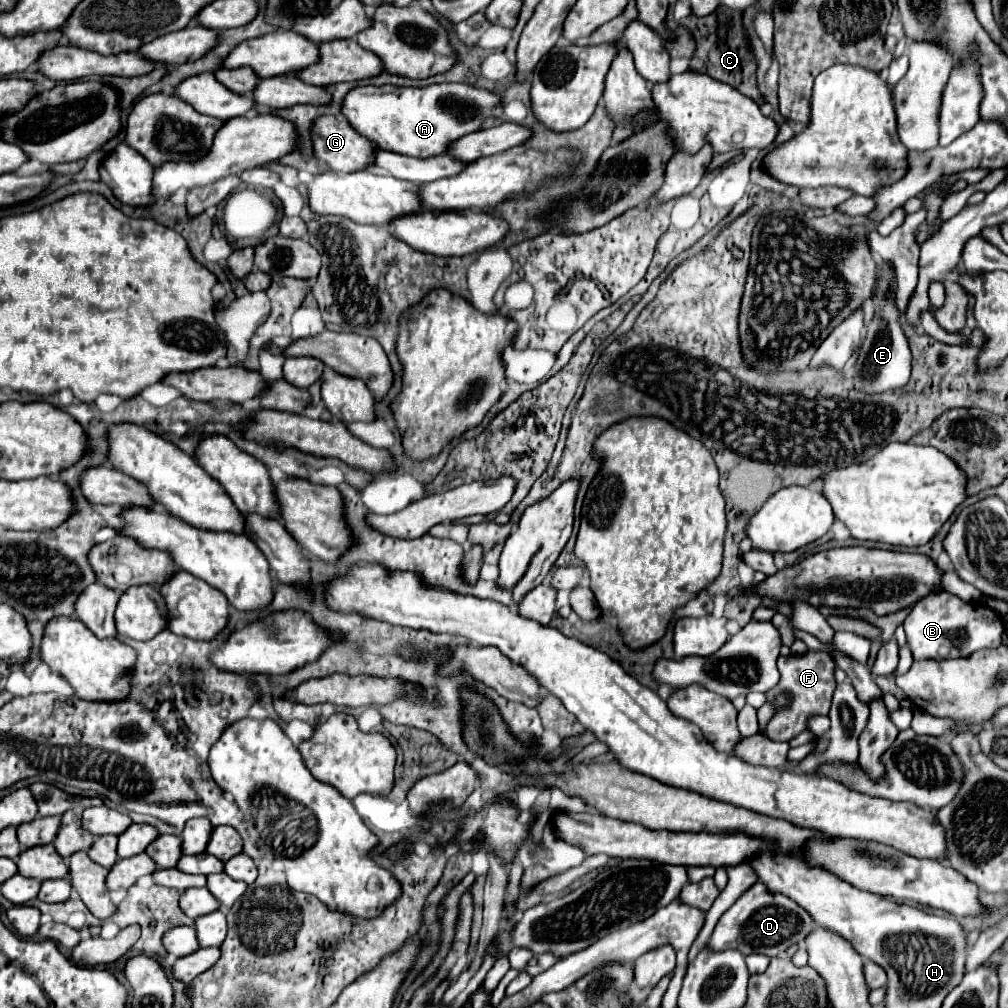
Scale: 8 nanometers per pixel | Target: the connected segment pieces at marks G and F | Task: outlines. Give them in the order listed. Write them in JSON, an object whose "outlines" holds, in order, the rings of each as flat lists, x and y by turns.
{"outlines":[[[319,116,311,126,313,154,335,172,355,172,371,164,375,144,359,136,341,116]],[[809,650,801,656,781,656,777,660,779,666,780,680,775,688,771,689,767,695,780,694,787,692,793,694,793,704,775,714,769,724,767,724,767,736,771,740,791,740,797,734,801,734,803,730,807,730,809,718,813,716,827,716,829,714,829,706,831,706,831,696,835,690,835,662,831,662,827,652,819,652,819,650]]]}

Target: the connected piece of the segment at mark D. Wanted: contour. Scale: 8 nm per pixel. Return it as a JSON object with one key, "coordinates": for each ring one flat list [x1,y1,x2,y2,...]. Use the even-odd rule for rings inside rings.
{"coordinates":[[755,882,749,890,745,890,737,902,719,918,713,936,707,942,707,948,713,952,723,950,739,950,743,956,749,954,765,954,769,958,785,954,791,944,803,940,813,928,813,920,807,912,799,908,791,898,783,894,771,894,761,882]]}

